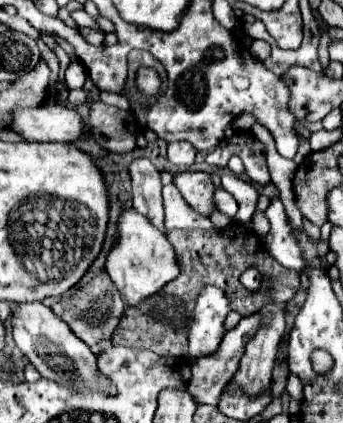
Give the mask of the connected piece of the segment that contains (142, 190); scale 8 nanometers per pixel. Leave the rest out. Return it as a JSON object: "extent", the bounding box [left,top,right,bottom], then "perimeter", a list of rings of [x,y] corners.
{"extent":[130,158,164,230],"perimeter":[[[136,158],[130,166],[134,210],[146,216],[158,230],[164,230],[164,210],[162,210],[162,182],[160,172],[148,158]]]}

